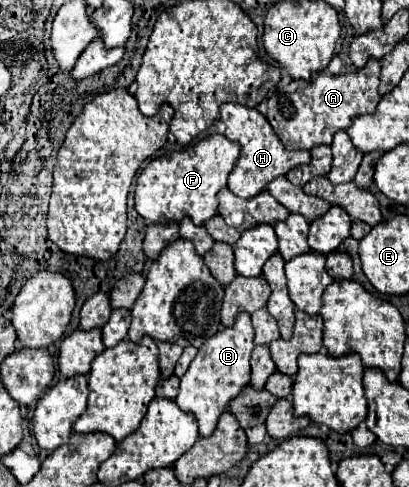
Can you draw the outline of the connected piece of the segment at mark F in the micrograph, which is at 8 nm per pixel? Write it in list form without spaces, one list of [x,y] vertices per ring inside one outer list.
[[[214,133],[182,151],[174,151],[150,161],[136,181],[134,209],[148,223],[180,223],[184,217],[190,217],[194,225],[202,225],[206,219],[218,213],[216,193],[226,185],[238,155],[240,147],[236,141]]]

